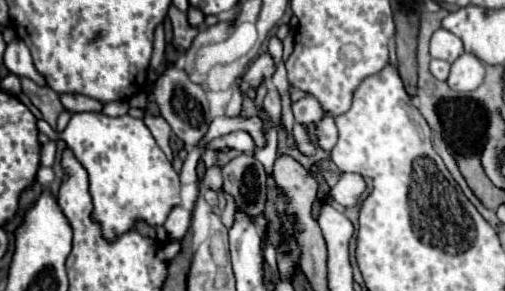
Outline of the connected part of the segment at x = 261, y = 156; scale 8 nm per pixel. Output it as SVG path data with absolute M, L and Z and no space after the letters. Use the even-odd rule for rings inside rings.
M274 129L274 133L268 133L268 145L266 147L256 147L254 157L264 165L266 173L272 175L272 165L276 161L276 147L278 147L278 129Z

